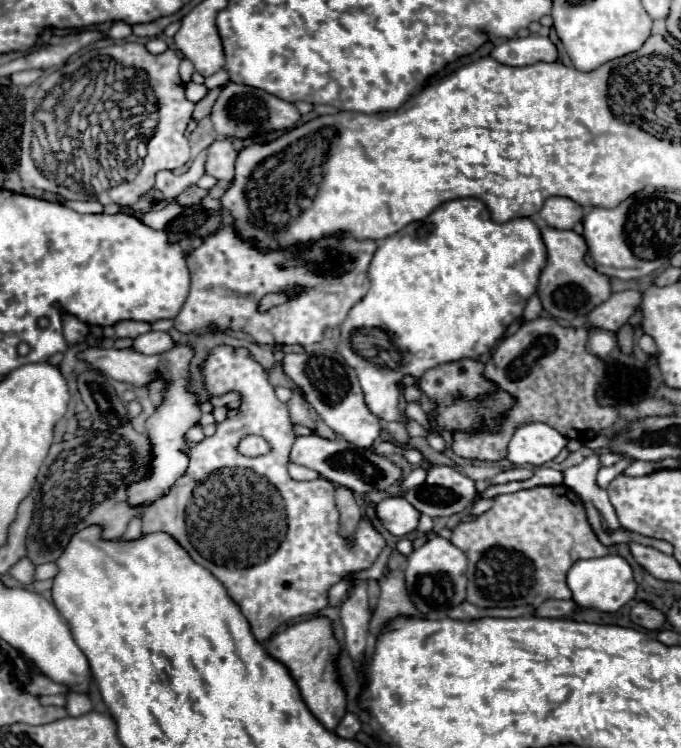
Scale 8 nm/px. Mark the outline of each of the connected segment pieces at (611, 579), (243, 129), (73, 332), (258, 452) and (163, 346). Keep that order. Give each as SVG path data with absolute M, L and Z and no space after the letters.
M611 554L603 558L575 562L567 572L567 586L577 606L595 608L599 612L617 612L635 596L635 590L637 590L637 584L633 580L633 572L627 560L623 560L621 556L611 556Z
M227 82L225 90L217 98L213 110L211 110L213 126L217 134L227 134L229 138L247 138L255 136L261 132L271 132L271 130L281 130L281 128L295 128L299 124L301 114L295 110L291 102L285 102L277 96L271 96L263 90L241 86Z
M63 314L63 336L65 336L65 340L67 340L69 346L75 346L75 344L85 342L85 336L87 336L87 334L89 334L87 324L79 322L79 320L73 318L73 316Z
M247 436L239 444L239 452L243 456L263 456L267 454L267 450L269 450L269 444L261 436Z
M147 332L135 338L133 348L141 354L163 354L175 346L169 332Z

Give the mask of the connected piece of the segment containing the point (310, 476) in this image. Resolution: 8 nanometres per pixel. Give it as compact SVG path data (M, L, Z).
M289 464L289 474L295 478L295 480L315 480L317 478L317 472L305 468L305 466L299 466L299 464Z

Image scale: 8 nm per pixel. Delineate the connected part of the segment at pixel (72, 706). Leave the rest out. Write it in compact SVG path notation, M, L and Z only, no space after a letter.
M69 692L69 694L67 694L67 704L65 704L65 708L67 708L67 712L69 712L71 716L83 716L83 714L87 714L87 712L93 710L93 704L91 704L91 700L89 700L87 694Z

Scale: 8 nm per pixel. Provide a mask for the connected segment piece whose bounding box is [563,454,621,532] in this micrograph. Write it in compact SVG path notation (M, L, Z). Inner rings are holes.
M591 454L587 456L579 466L573 466L573 468L567 468L563 472L563 484L569 486L573 492L577 492L577 496L583 500L583 502L593 502L595 508L601 512L603 520L605 520L605 528L615 532L619 530L619 520L615 516L615 510L609 502L609 496L605 490L601 490L597 484L595 484L595 476L599 472L599 456L597 454Z

